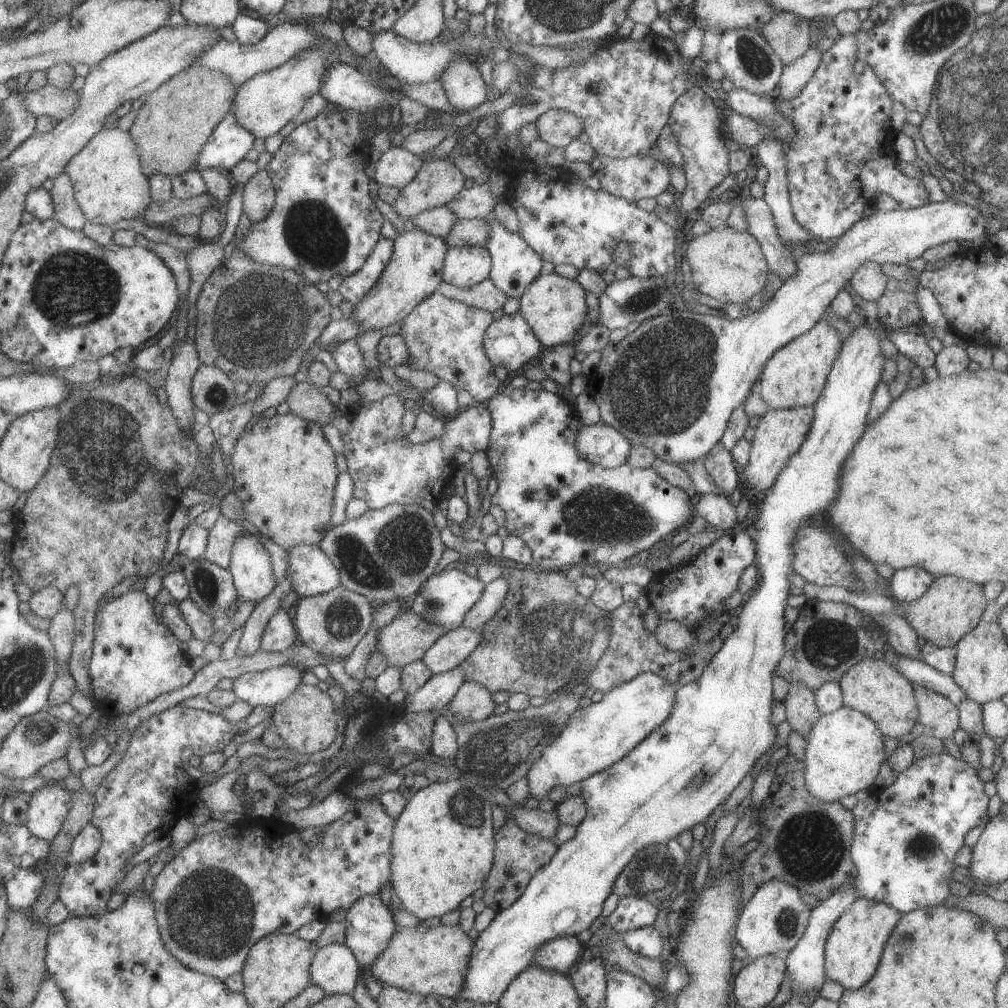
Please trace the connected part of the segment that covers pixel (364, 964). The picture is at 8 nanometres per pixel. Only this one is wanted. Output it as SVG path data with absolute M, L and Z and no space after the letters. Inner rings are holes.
M377 893L361 895L361 898L355 899L346 910L344 925L346 928L344 945L353 953L362 969L370 967L375 957L383 952L397 927L390 907L381 902Z

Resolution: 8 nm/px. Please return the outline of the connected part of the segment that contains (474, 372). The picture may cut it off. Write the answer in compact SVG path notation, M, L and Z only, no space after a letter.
M435 292L424 298L405 318L401 324L398 334L403 337L407 347L409 358L406 360L406 366L410 370L427 370L438 379L444 380L450 384L456 391L468 392L475 404L484 405L497 395L499 382L493 375L493 365L486 357L483 350L483 335L487 325L493 320L490 312L463 304L462 302L444 297L441 293Z

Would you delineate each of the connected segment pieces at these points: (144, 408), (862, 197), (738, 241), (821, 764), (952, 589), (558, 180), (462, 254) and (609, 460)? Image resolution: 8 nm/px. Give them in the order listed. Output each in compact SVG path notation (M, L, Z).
M138 374L125 376L117 382L105 381L91 390L85 385L75 386L71 396L59 405L63 430L52 466L42 481L29 492L25 507L17 513L21 513L21 518L14 522L15 526L41 528L19 528L19 540L9 544L12 566L34 593L47 587L63 592L73 585L79 588L80 597L74 608L77 634L70 671L78 690L92 699L96 694L90 664L94 655L96 616L101 598L127 577L139 575L146 578L161 570L169 540L169 520L179 506L178 497L183 490L193 488L198 480L205 482L212 477L209 459L207 465L197 460L196 427L184 431L169 404L165 407L159 402L155 390Z
M846 34L837 37L835 42L825 52L821 53L821 58L819 64L816 66L815 72L811 74L811 76L807 79L807 82L803 85L803 88L801 88L796 95L793 95L788 99L775 97L773 100L779 114L792 124L792 128L794 130L794 133L789 141L781 142L781 140L777 140L780 144L780 149L784 154L784 160L786 162L786 189L794 219L797 221L797 224L801 225L801 228L804 228L808 233L811 233L814 239L824 243L831 243L840 234L846 233L846 230L854 222L857 222L857 220L863 217L864 210L872 205L873 198L877 193L879 194L880 192L885 192L885 194L891 196L895 202L898 202L901 209L914 209L917 206L922 207L927 203L931 203L928 199L928 194L922 181L920 179L905 176L898 169L899 160L896 157L895 149L892 147L895 131L890 125L893 100L884 89L884 86L878 81L875 74L871 74L871 72L867 74L867 72L863 71L859 76L853 75L853 71L851 71L851 69L852 65L855 64L856 61L855 49L854 34Z
M731 227L711 229L687 243L685 254L690 265L692 283L698 294L725 303L743 303L762 289L770 272L760 244L746 230L737 232Z
M845 706L832 713L821 713L810 728L801 760L809 794L830 803L858 790L871 790L879 766L886 760L884 752L883 735L868 716Z
M945 575L934 577L933 582L917 600L901 606L906 613L903 618L914 628L917 636L935 646L950 647L977 626L986 602L982 585L955 575Z
M507 151L499 160L503 164L496 167L501 166L501 172L509 178L503 193L504 201L516 212L519 235L543 262L572 264L579 271L591 269L601 274L604 270L615 269L612 250L616 244L626 242L631 254L625 269L631 277L646 279L663 277L669 272L678 274L676 232L653 211L647 212L636 203L603 190L590 189L561 166L537 166L528 158L514 160Z
M449 247L442 262L441 280L462 289L469 288L488 278L490 266L486 247Z
M603 422L581 425L574 445L579 458L604 469L625 463L631 446L617 430Z

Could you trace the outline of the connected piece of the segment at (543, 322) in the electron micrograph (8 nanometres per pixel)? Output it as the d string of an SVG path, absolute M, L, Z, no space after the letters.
M556 273L539 275L531 281L518 298L518 313L525 319L543 348L566 343L574 337L577 329L587 330L587 307L585 289L575 280L566 279Z

